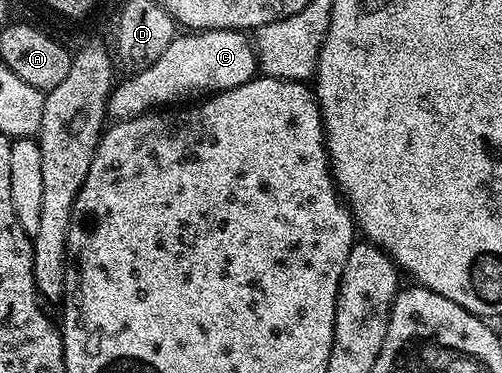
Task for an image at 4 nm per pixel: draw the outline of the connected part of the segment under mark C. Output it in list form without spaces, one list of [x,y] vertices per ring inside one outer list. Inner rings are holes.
[[[239,29],[185,31],[173,38],[167,51],[163,51],[163,55],[159,55],[151,67],[136,70],[122,85],[121,82],[114,84],[109,94],[108,116],[124,119],[162,107],[173,107],[186,99],[234,89],[252,81],[258,73],[257,50],[248,32]]]

